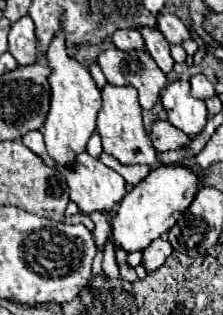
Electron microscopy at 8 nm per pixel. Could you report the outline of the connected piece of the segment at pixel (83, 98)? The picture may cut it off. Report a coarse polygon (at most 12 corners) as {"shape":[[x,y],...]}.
{"shape":[[62,31],[48,49],[48,155],[70,169],[96,131],[102,99],[68,57]]}

